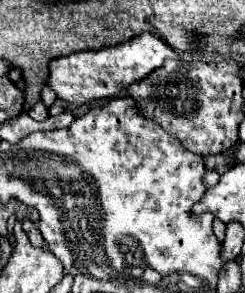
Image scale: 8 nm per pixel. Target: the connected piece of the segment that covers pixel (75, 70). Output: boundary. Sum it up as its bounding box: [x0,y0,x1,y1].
[48,33,180,105]

